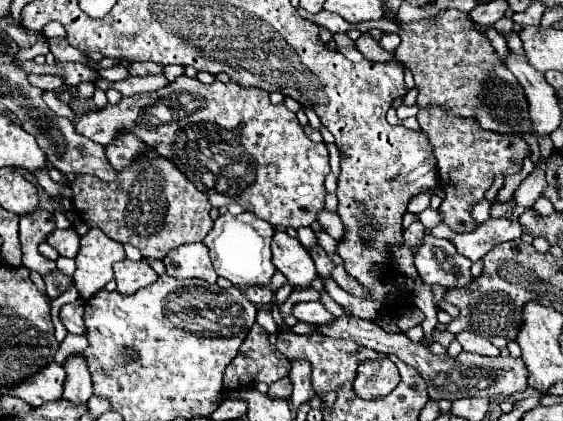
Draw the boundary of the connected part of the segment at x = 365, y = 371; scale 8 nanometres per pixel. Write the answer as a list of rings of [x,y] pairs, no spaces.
[[[387,356],[376,360],[366,359],[358,366],[354,392],[360,398],[380,398],[390,394],[400,380],[398,368]]]

